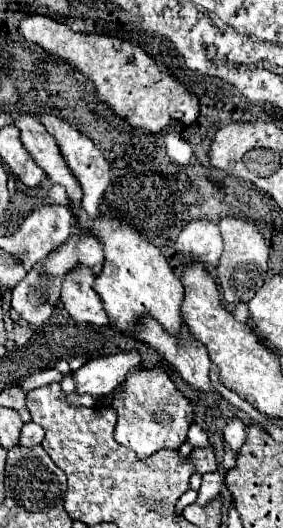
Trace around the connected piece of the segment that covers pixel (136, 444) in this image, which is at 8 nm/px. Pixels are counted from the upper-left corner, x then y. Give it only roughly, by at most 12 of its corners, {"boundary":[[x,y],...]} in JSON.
{"boundary":[[162,368],[136,370],[110,406],[118,444],[176,450],[190,402]]}

